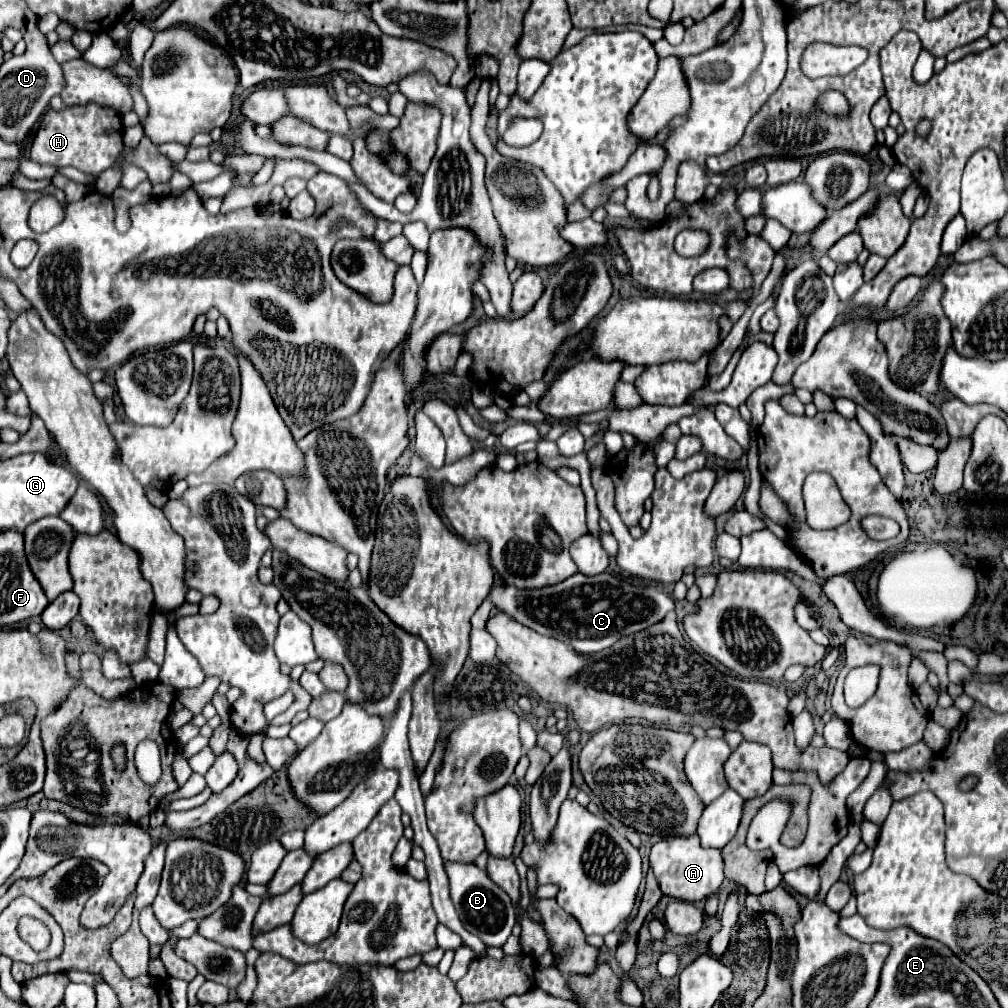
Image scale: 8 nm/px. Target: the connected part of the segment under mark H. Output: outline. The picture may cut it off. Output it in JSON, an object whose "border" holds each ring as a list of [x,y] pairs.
{"border":[[[88,103],[88,107],[64,107],[60,111],[48,109],[34,137],[30,159],[40,165],[56,165],[56,167],[70,165],[84,173],[100,175],[104,169],[112,167],[114,159],[120,155],[124,147],[120,123],[122,119],[120,115],[116,115],[116,111],[100,107],[98,103]]]}

